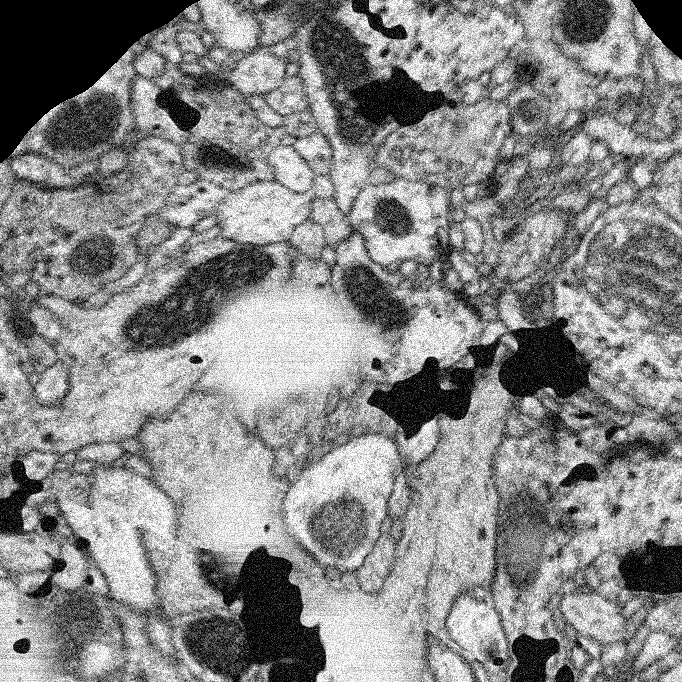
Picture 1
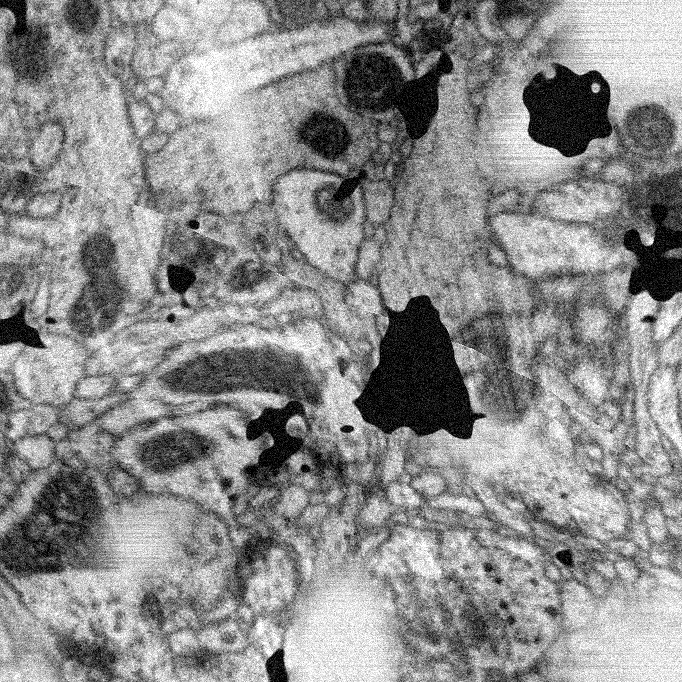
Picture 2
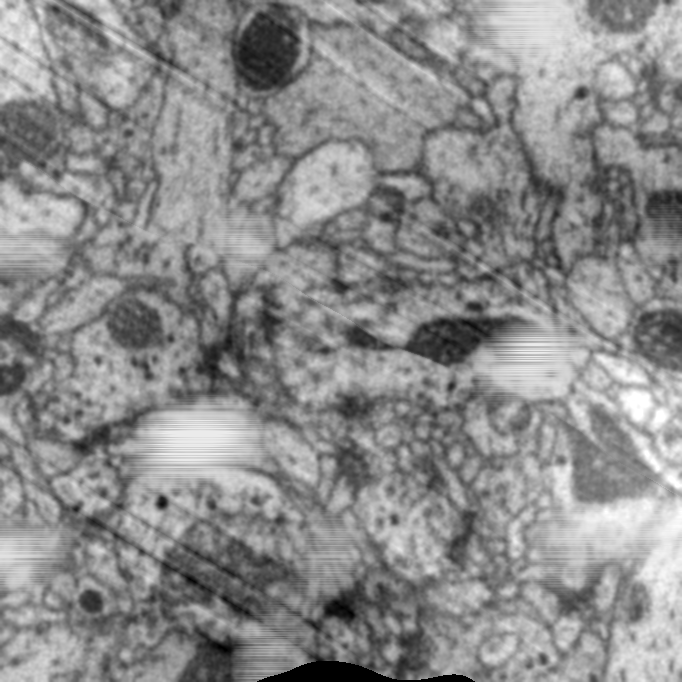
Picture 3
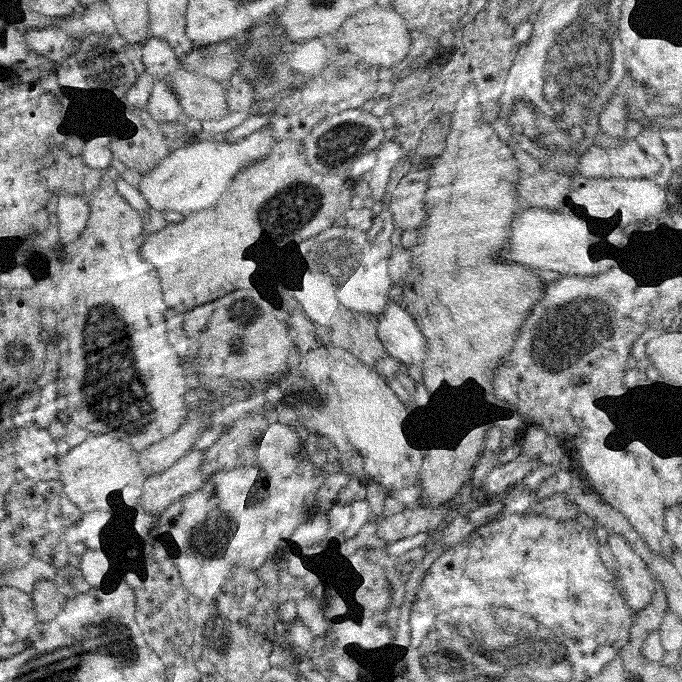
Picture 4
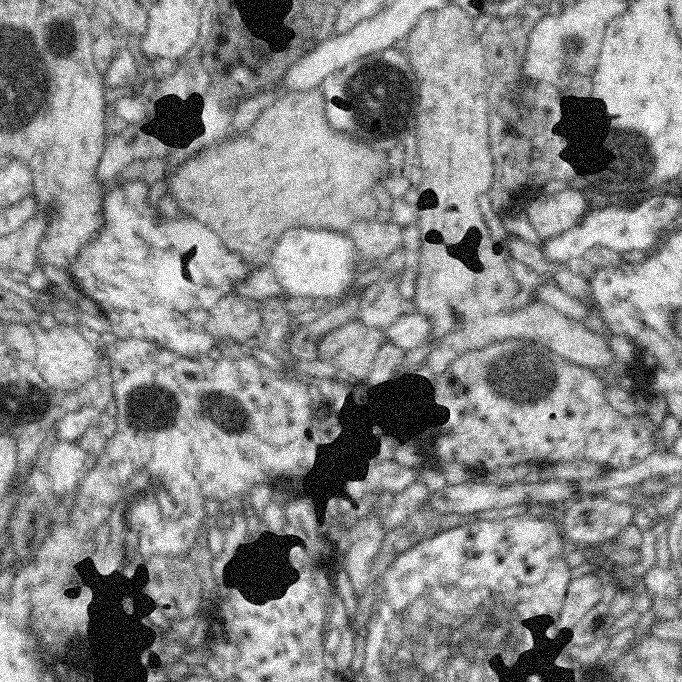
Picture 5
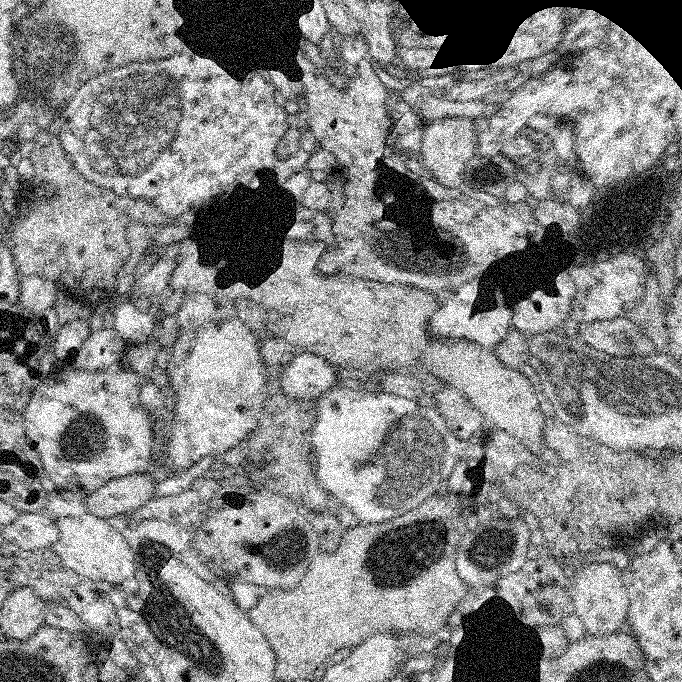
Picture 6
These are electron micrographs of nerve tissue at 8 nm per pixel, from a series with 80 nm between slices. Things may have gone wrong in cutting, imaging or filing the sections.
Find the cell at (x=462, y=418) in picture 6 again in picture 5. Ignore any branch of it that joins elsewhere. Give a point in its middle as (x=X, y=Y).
(x=375, y=241)

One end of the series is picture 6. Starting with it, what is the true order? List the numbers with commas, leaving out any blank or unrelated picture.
6, 4, 1, 2, 3, 5

